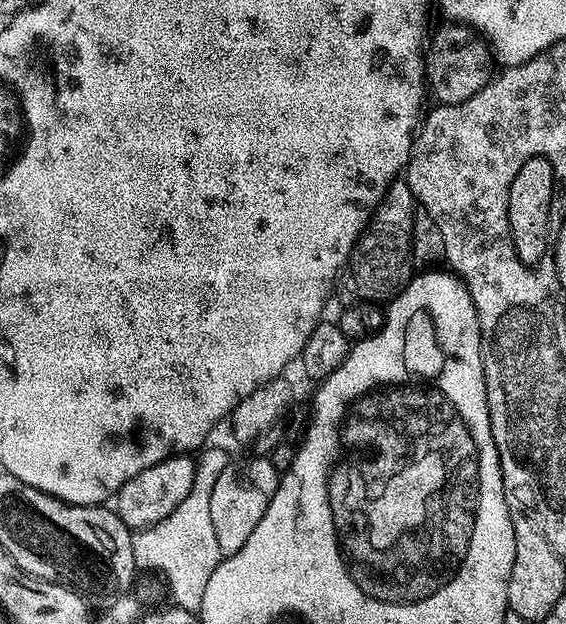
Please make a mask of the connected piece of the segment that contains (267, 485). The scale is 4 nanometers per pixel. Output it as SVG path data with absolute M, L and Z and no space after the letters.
M253 455L247 458L247 461L231 460L220 471L220 479L216 479L216 488L212 490L212 527L223 557L230 557L248 543L252 531L256 531L256 523L264 519L264 511L268 511L268 503L272 503L272 495L278 490L280 474L272 467L270 458Z

